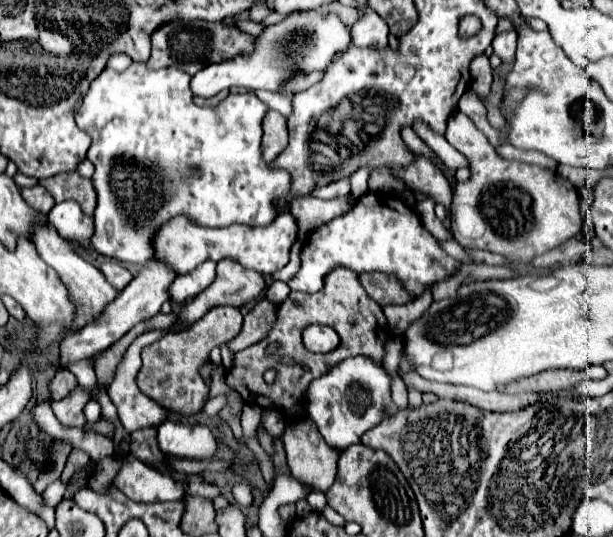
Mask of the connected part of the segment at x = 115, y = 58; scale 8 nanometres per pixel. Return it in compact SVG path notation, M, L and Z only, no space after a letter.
M112 54L108 58L108 66L114 68L114 70L126 70L130 66L130 56L128 54Z

